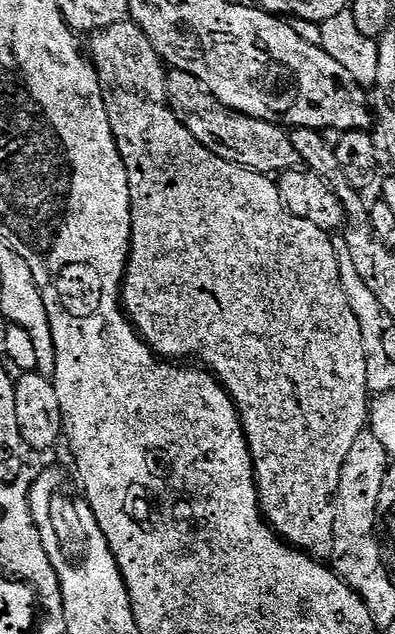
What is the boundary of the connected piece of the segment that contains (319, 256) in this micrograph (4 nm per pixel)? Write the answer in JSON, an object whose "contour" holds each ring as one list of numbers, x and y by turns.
{"contour":[[130,19,119,21,108,29,101,29,91,38,90,60,96,67,96,74,102,87,106,103,106,115,110,115,110,131,118,143,122,163,126,163,126,179,130,183,130,211,132,212,132,245,128,249,128,265,124,269,122,304,128,320,136,327,136,332,161,359,192,359,200,357,199,364,207,367,217,381,232,397,244,425,244,434,252,456,252,470,256,472,256,490,260,496,260,512,272,526,277,537,311,553,317,559,331,554,334,539,334,498,338,479,342,475,342,463,350,455,350,446,360,433,365,432,369,420,370,390,366,379,366,351,362,347,362,327,350,311,346,291,338,271,338,255,334,255,332,237,323,229,298,219,282,203,279,184,271,176,255,173,241,165,230,163,214,155,174,115,167,103,166,66,146,39,143,31]]}

